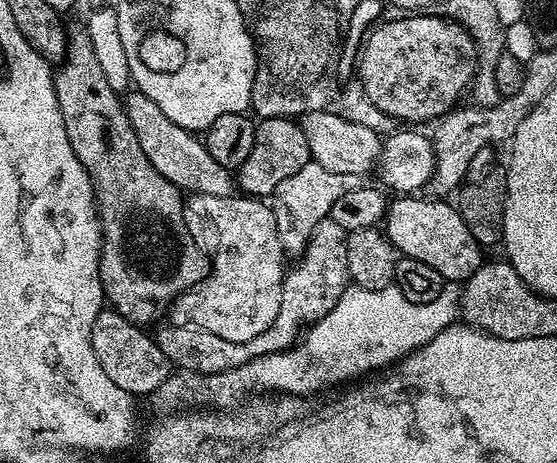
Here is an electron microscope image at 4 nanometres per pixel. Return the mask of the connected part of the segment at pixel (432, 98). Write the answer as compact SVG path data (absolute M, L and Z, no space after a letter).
M442 16L437 21L403 21L379 31L367 47L363 79L373 101L394 120L427 121L442 118L456 106L455 101L468 85L474 69L477 69L477 56L472 37L460 22Z

